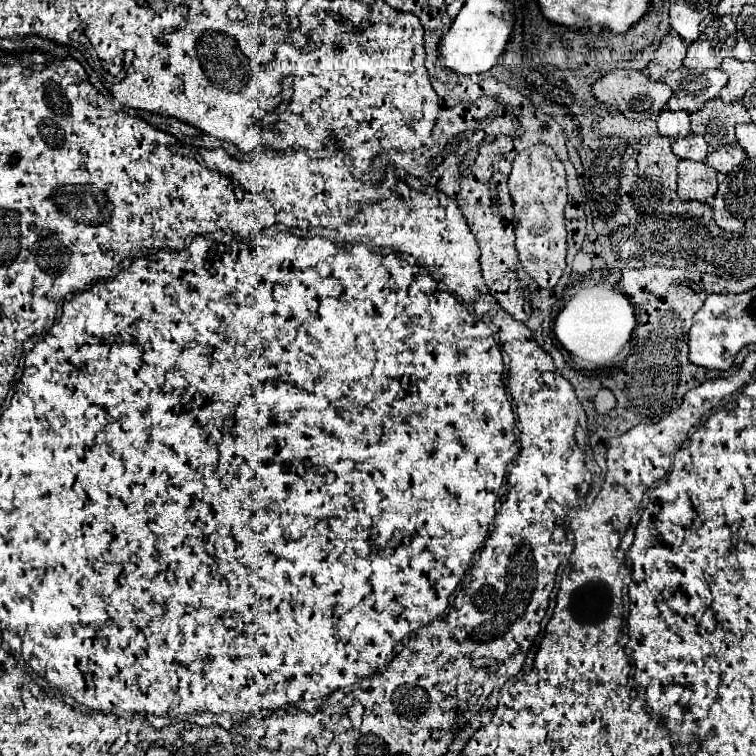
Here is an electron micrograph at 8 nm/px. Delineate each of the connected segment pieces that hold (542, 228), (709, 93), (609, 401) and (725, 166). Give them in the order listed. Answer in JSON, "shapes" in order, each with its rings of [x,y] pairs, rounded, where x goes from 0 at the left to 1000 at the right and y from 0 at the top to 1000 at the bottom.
{"shapes":[[[[710,190],[692,198],[681,214],[673,233],[673,254],[684,280],[684,333],[697,362],[716,378],[729,384],[745,357],[750,336],[750,304],[745,291],[745,275],[750,270],[750,243],[747,222],[742,212],[726,193]]],[[[898,90],[882,95],[877,108],[890,116],[890,127],[885,130],[885,146],[906,146],[919,148],[935,132],[948,130],[954,116],[962,111],[962,98],[956,93],[909,93]]],[[[792,516],[790,526],[787,526],[787,540],[792,548],[803,548],[808,540],[813,537],[813,524],[808,521],[808,516]]],[[[972,188],[972,190],[964,190],[964,193],[951,193],[951,196],[946,196],[943,201],[938,201],[933,217],[940,220],[940,222],[946,222],[948,228],[962,230],[962,228],[967,228],[975,217],[980,217],[983,212],[985,212],[985,201],[983,201],[983,196]]]]}

